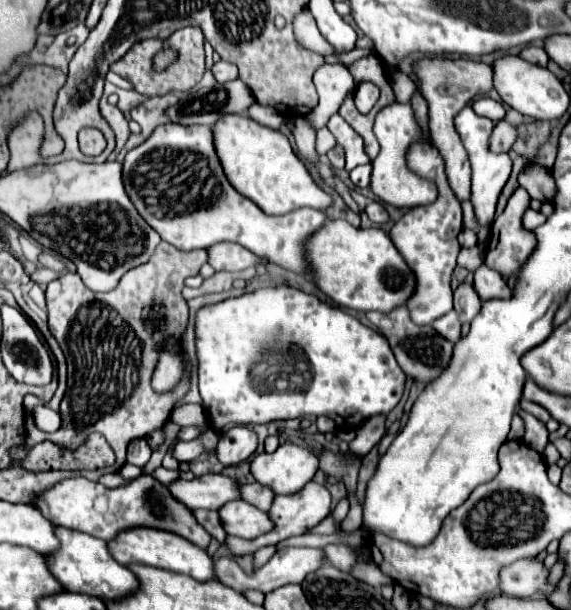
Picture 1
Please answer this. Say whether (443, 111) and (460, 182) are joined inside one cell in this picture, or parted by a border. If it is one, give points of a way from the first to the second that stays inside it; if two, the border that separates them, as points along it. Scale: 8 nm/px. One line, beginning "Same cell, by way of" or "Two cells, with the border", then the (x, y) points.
Same cell, by way of (459, 174)

